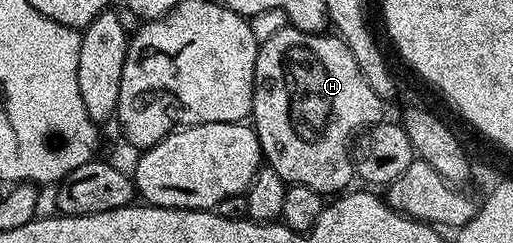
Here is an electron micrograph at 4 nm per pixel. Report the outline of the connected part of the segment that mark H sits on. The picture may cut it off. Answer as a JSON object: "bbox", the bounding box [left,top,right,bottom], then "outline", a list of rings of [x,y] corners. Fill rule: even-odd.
{"bbox":[251,25,387,197],"outline":[[[286,25],[279,29],[274,36],[267,38],[257,48],[251,126],[257,132],[257,136],[261,142],[261,153],[264,162],[268,166],[273,167],[275,173],[279,173],[279,177],[284,179],[286,184],[292,185],[298,183],[299,185],[307,185],[311,189],[315,189],[323,197],[333,197],[338,193],[344,192],[350,186],[348,183],[352,179],[355,179],[355,163],[354,160],[349,160],[349,142],[352,141],[353,134],[356,131],[363,130],[362,132],[364,132],[366,129],[372,128],[374,125],[382,122],[386,118],[385,107],[387,107],[386,100],[380,99],[375,93],[375,89],[371,89],[371,85],[367,85],[367,77],[363,77],[359,65],[355,65],[355,57],[351,53],[351,49],[347,49],[345,42],[336,34],[301,31],[298,27]]]}

